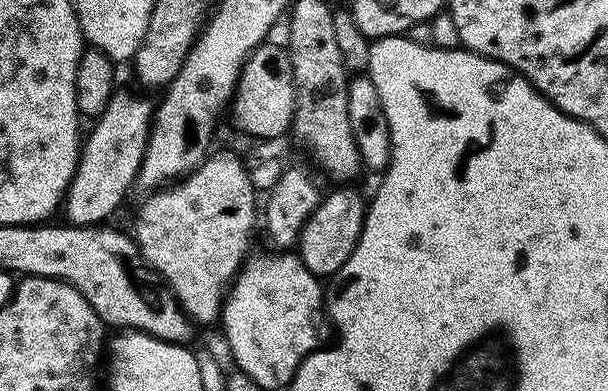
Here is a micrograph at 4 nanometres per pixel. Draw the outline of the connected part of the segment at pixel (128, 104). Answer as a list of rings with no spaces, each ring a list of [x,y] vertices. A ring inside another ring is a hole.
[[[121,88],[114,89],[113,98],[107,104],[107,108],[102,112],[101,117],[96,119],[92,123],[93,131],[89,134],[89,139],[85,138],[83,145],[80,147],[81,149],[81,160],[77,164],[77,171],[75,172],[75,176],[71,180],[71,184],[69,185],[68,190],[64,191],[63,194],[63,214],[65,210],[65,214],[70,223],[74,226],[96,226],[98,224],[104,223],[106,220],[109,220],[109,217],[112,216],[113,213],[117,210],[117,205],[120,204],[121,201],[125,198],[125,193],[128,192],[129,189],[133,186],[133,181],[138,181],[141,165],[143,164],[143,160],[145,159],[145,153],[147,152],[147,148],[149,147],[149,135],[153,128],[153,117],[155,115],[155,102],[152,102],[149,98],[140,98],[137,94],[132,94],[129,90],[121,90]]]

